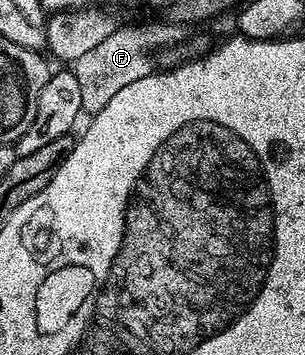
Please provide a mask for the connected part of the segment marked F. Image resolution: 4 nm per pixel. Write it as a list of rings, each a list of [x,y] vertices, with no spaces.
[[[167,21],[119,25],[101,44],[87,51],[73,63],[72,71],[78,78],[81,89],[82,109],[87,115],[91,116],[101,111],[115,93],[122,92],[127,85],[145,79],[155,71],[154,58],[147,46],[159,42],[163,49],[175,49],[189,43],[198,32],[195,23]]]

